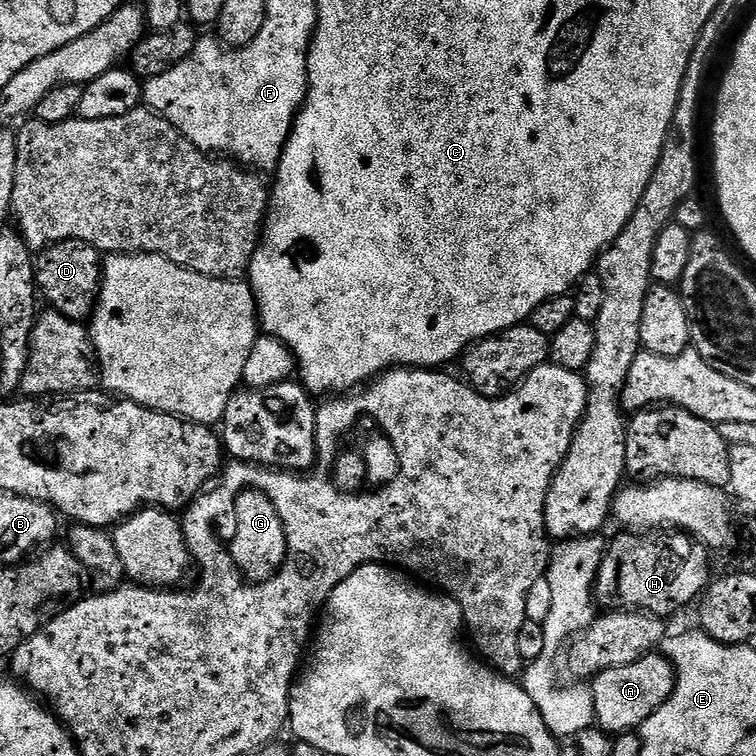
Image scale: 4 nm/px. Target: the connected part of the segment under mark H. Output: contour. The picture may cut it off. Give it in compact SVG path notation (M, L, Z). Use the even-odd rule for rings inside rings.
M631 530L619 533L607 545L604 561L596 575L594 600L604 610L635 610L649 612L652 616L669 618L675 612L680 612L688 603L695 601L710 583L713 575L708 565L709 549L705 548L699 540L679 530L653 530L637 534Z

